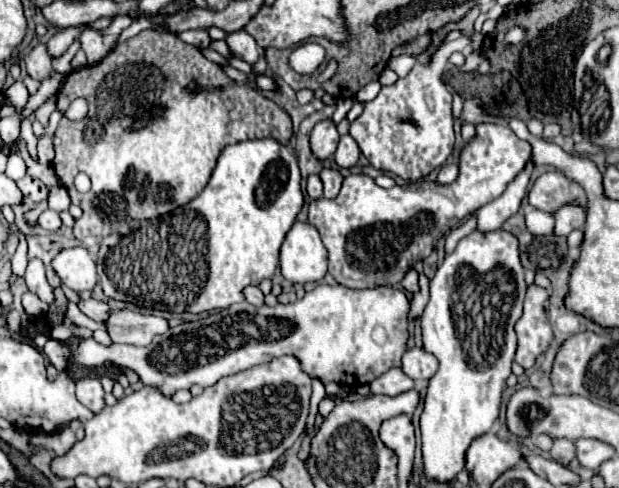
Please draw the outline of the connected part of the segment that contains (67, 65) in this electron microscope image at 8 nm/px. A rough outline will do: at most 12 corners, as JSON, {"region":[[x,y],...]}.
{"region":[[79,42],[71,44],[63,56],[52,59],[59,73],[73,71],[71,58],[79,50]]}

